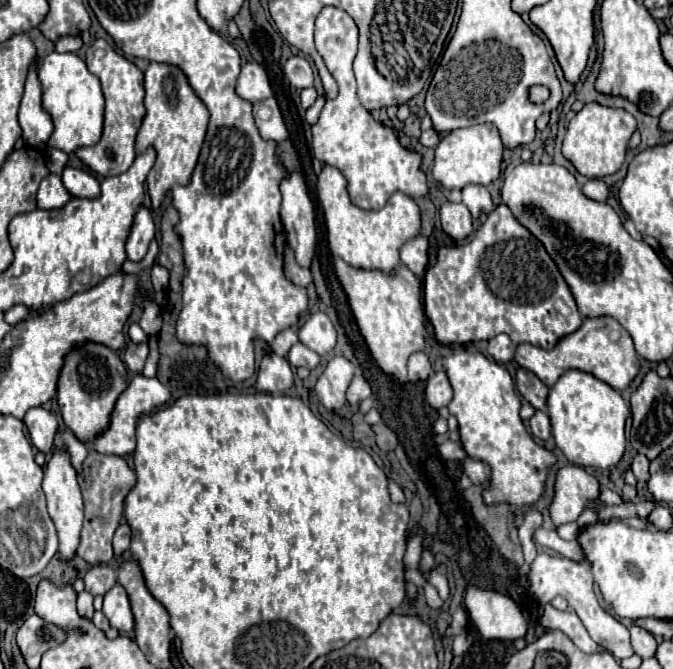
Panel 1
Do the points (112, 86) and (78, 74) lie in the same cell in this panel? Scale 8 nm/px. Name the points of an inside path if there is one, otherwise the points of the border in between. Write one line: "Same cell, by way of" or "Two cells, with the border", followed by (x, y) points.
Two cells, with the border (75, 152), (79, 147), (88, 147), (98, 143), (104, 127), (105, 100), (101, 83), (99, 78), (89, 71), (85, 61)

